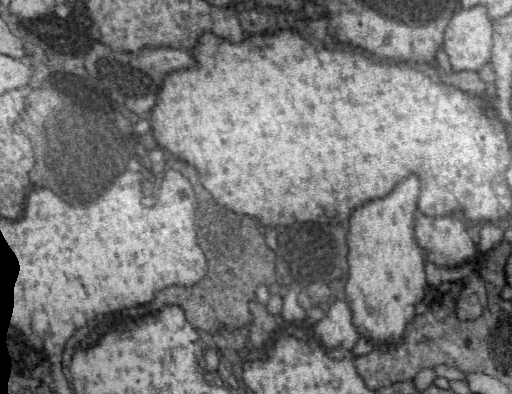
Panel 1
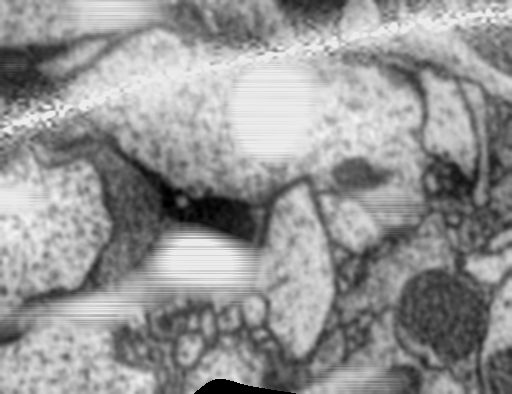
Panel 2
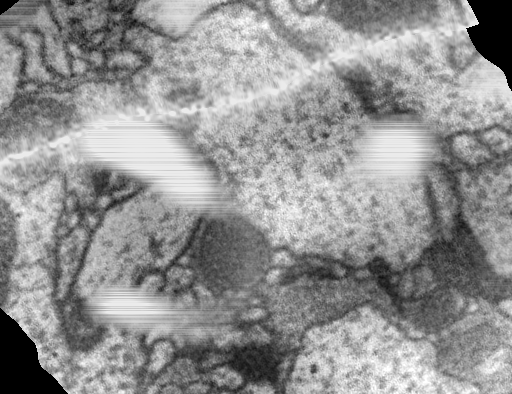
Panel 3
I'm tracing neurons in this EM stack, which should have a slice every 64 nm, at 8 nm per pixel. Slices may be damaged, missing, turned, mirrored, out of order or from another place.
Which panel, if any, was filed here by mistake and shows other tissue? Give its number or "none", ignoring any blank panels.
none

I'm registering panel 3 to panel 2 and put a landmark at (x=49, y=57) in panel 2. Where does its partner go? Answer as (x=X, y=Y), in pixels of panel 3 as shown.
(x=465, y=244)

